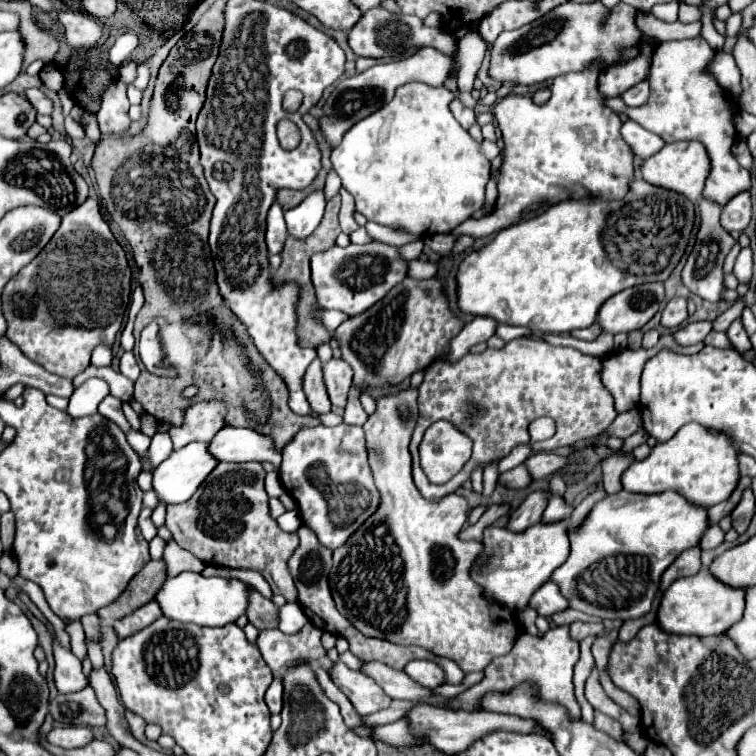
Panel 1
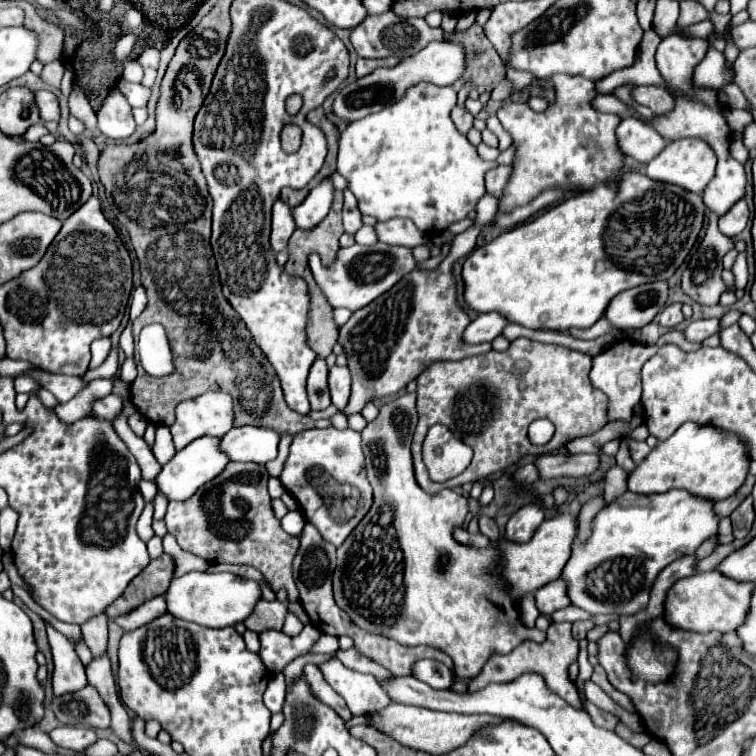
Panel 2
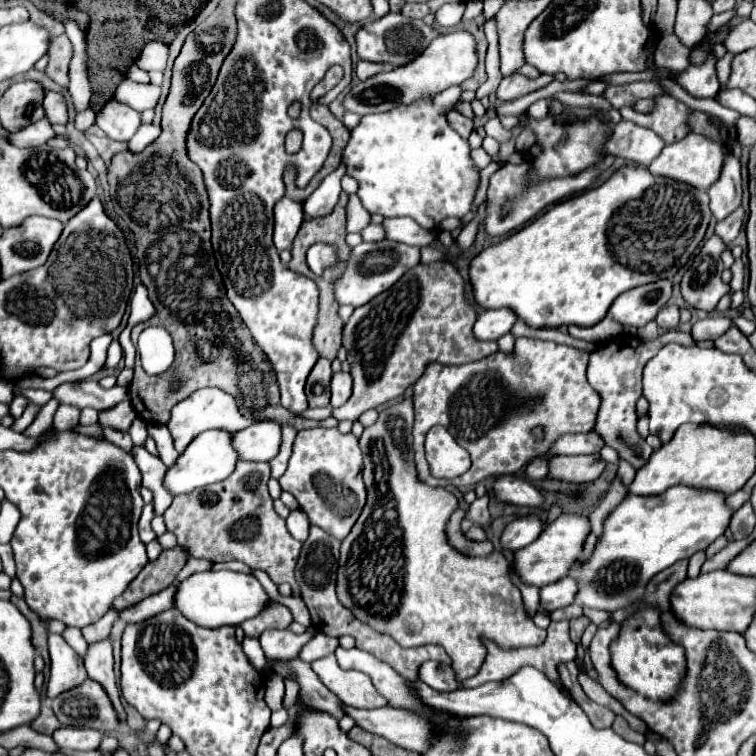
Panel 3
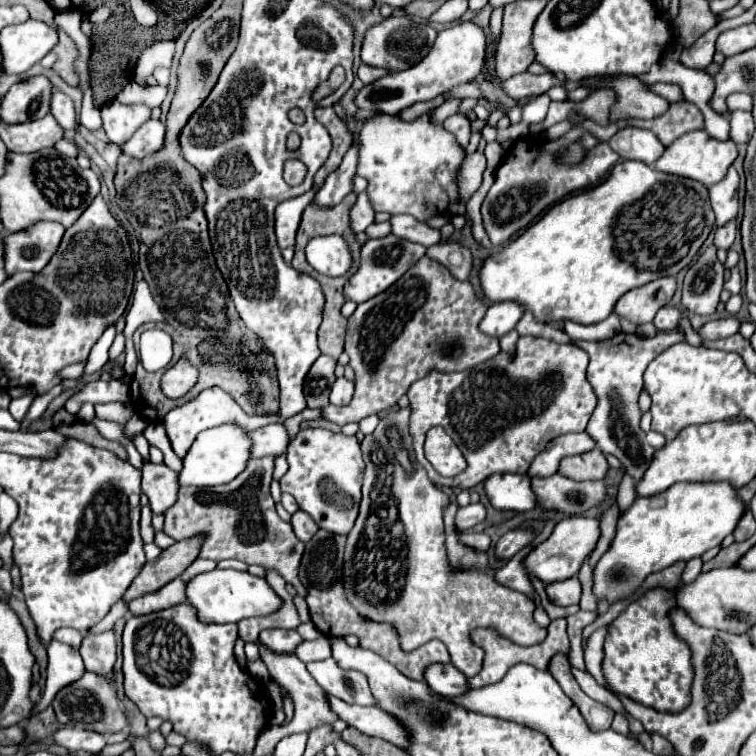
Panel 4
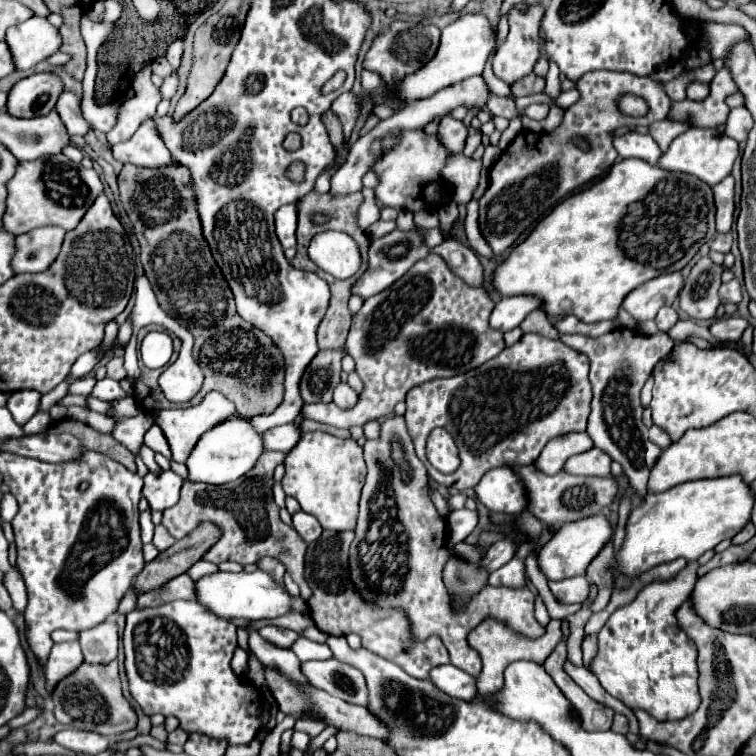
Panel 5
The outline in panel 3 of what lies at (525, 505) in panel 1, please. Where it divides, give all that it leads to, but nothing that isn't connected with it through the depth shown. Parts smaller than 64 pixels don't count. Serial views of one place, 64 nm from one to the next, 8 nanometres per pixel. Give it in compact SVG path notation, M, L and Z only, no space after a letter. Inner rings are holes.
M536 514L520 516L510 522L502 534L502 546L510 552L516 552L528 544L532 544L542 530L542 520Z

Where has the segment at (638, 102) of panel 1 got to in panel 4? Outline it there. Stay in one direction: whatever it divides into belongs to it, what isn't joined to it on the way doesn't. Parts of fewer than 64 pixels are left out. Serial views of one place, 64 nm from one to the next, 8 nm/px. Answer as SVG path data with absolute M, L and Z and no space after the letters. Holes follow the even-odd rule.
M680 100L680 102L672 102L668 110L658 116L658 128L650 128L650 130L660 138L664 146L670 146L676 138L700 128L704 128L702 112L694 104Z

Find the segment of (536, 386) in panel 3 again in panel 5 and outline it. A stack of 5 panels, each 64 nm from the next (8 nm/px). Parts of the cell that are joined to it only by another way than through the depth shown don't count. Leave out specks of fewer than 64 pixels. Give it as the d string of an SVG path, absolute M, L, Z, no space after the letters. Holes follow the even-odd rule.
M524 334L514 346L504 348L496 358L478 366L476 370L468 370L464 374L456 374L450 378L434 378L430 382L422 382L414 386L406 394L406 426L412 436L418 458L424 462L428 476L444 484L446 488L468 490L474 488L480 478L492 468L524 468L530 466L548 440L568 434L568 432L584 432L586 420L590 416L592 388L588 382L588 356L566 346L560 340L550 340L540 334ZM432 428L444 428L452 434L456 446L460 446L460 468L446 476L440 474L426 457L426 438Z

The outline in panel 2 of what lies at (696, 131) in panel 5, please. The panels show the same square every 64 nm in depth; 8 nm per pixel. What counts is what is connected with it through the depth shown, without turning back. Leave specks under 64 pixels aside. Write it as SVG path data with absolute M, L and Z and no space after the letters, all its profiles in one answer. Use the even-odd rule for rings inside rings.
M686 138L686 140L670 142L654 160L650 160L646 164L644 174L652 180L674 184L674 186L680 186L680 188L694 192L694 194L702 194L704 188L708 186L708 182L712 180L714 168L716 168L716 156L712 154L712 148L702 140L696 140L696 138L688 140Z

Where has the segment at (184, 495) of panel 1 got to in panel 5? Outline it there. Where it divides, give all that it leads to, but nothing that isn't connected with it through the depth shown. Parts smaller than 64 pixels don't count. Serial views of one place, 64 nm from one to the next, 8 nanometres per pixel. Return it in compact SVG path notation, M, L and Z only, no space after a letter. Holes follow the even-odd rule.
M228 420L220 426L214 426L212 430L204 432L190 452L186 460L188 478L190 482L204 482L204 484L226 484L242 474L246 474L254 464L256 458L262 454L262 438L260 432L256 432L246 420Z

